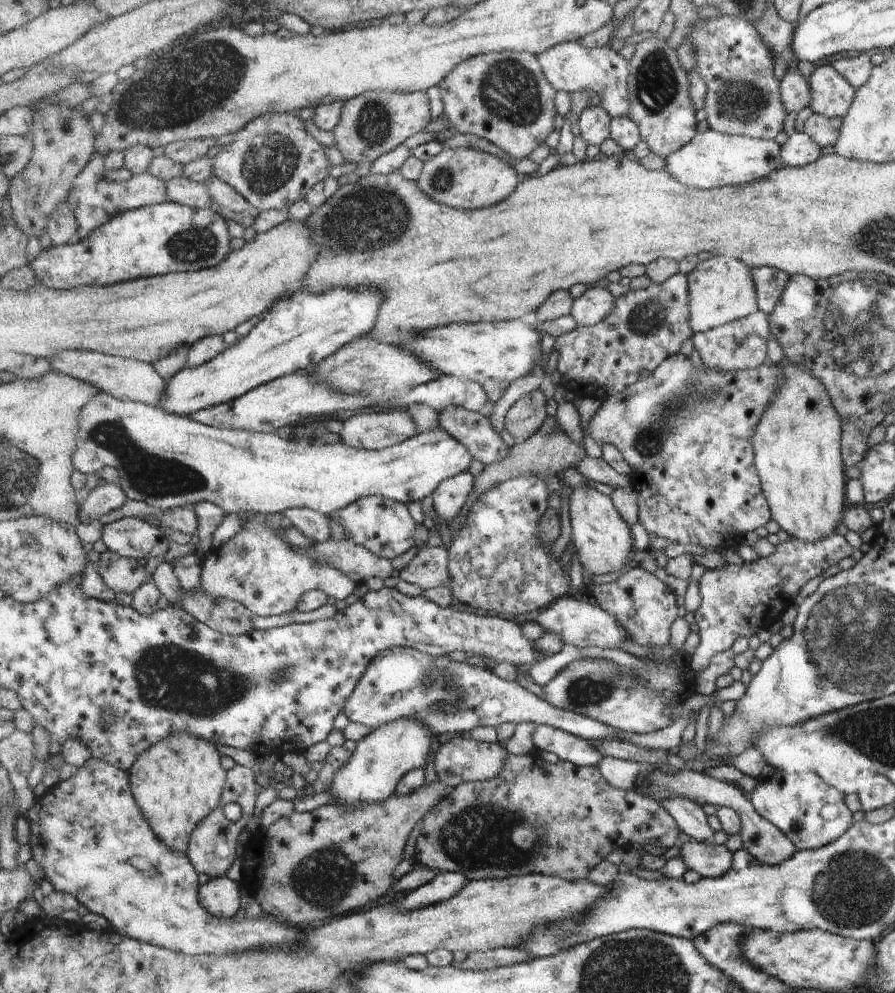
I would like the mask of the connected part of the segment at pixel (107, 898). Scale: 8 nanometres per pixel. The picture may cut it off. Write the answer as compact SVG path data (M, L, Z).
M91 758L83 766L80 766L76 773L66 781L60 781L56 785L47 788L43 795L36 797L32 810L29 810L29 820L31 822L31 853L32 859L39 865L43 874L42 878L47 879L55 892L69 894L75 898L80 904L83 904L92 913L97 913L99 916L106 918L112 926L119 932L124 933L125 936L133 937L141 942L152 944L160 948L168 948L173 951L183 952L189 955L201 956L211 955L215 956L231 956L231 954L243 954L249 950L271 950L271 948L281 948L287 944L297 943L304 938L304 932L308 930L301 930L303 927L294 925L284 925L280 921L274 920L264 914L261 918L253 918L245 916L242 919L235 918L217 918L213 914L209 914L197 897L197 887L199 884L199 873L191 864L191 859L185 854L173 852L169 845L157 836L157 833L149 826L149 821L145 818L144 812L141 812L140 804L136 797L133 796L132 781L130 780L130 773L124 769L117 768L116 765L109 764L108 761L99 760L99 758Z

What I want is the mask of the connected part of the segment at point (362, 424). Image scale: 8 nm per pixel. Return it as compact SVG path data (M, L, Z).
M407 408L355 414L339 432L341 443L369 451L385 450L418 434L417 420Z

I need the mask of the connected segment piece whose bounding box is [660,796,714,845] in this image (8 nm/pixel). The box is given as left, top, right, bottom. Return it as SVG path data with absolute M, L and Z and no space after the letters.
M673 796L660 802L676 817L686 839L713 845L714 831L709 828L706 815L700 806L683 796Z

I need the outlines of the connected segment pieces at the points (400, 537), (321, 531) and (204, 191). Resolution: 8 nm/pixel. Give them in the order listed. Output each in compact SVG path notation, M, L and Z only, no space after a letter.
M365 496L356 503L349 504L347 508L335 511L330 517L341 524L347 540L364 546L379 558L387 560L405 554L412 546L423 546L429 538L430 530L413 520L406 504L385 496Z
M308 508L289 509L284 512L292 526L314 544L323 544L331 536L329 517L319 511Z
M187 177L165 180L167 198L177 204L184 204L193 208L208 209L213 206L213 196L205 183L198 183Z

